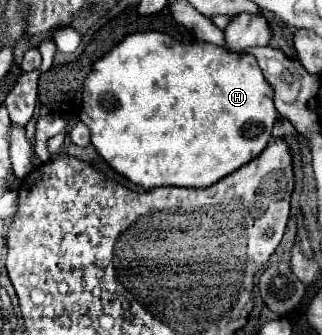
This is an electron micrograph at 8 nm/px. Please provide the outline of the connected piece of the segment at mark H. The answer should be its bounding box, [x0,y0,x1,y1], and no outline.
[80,31,278,189]

